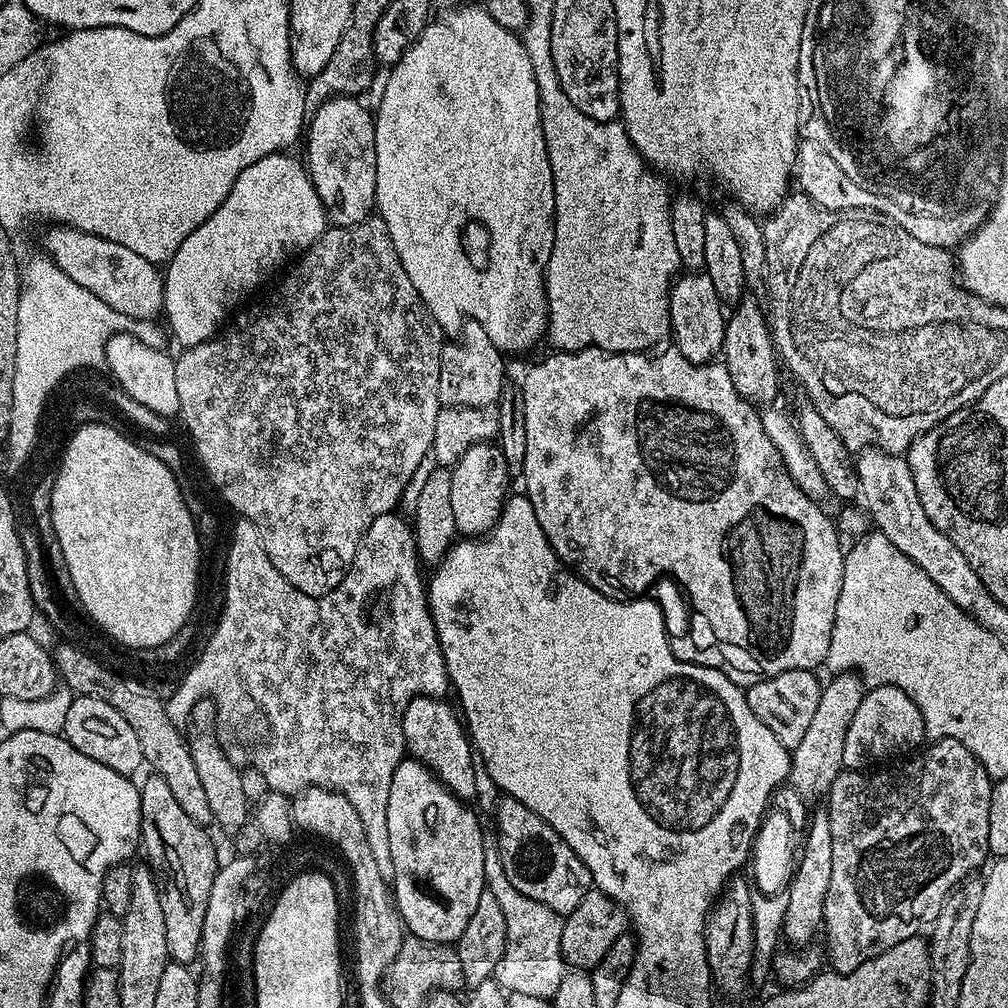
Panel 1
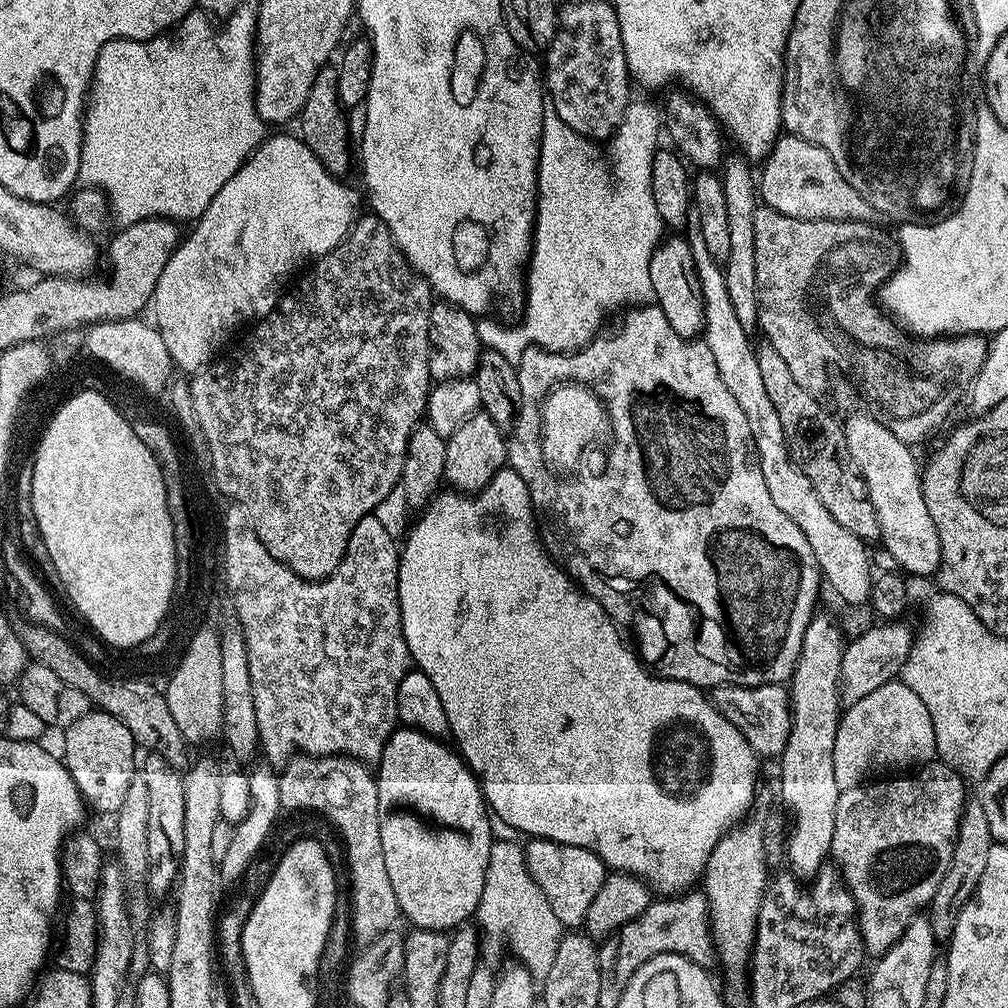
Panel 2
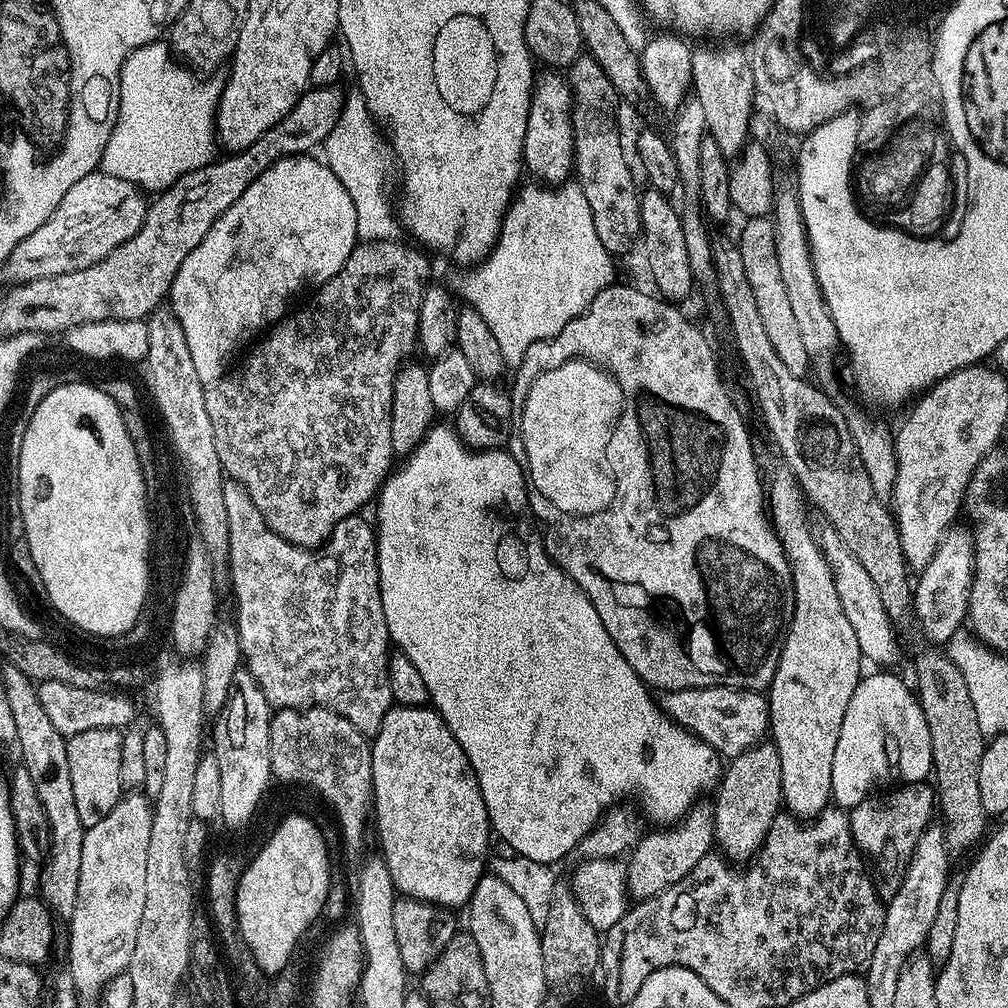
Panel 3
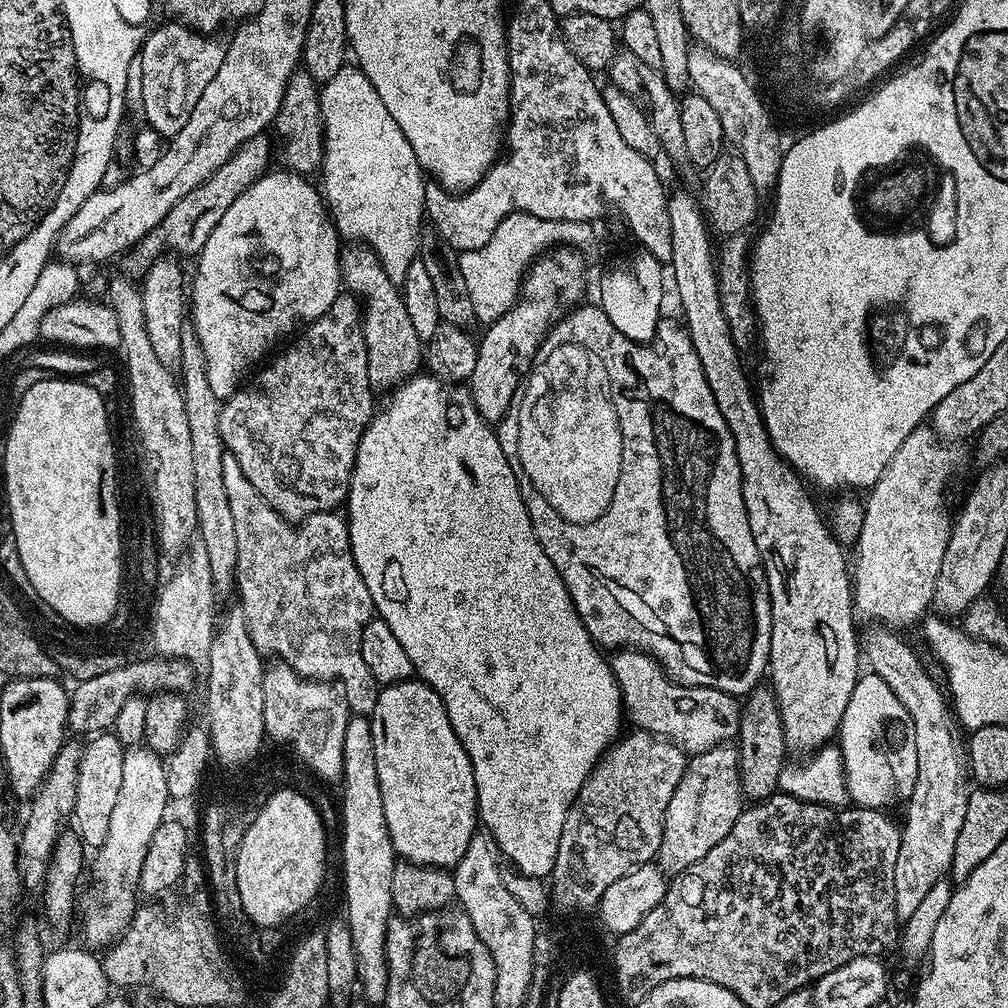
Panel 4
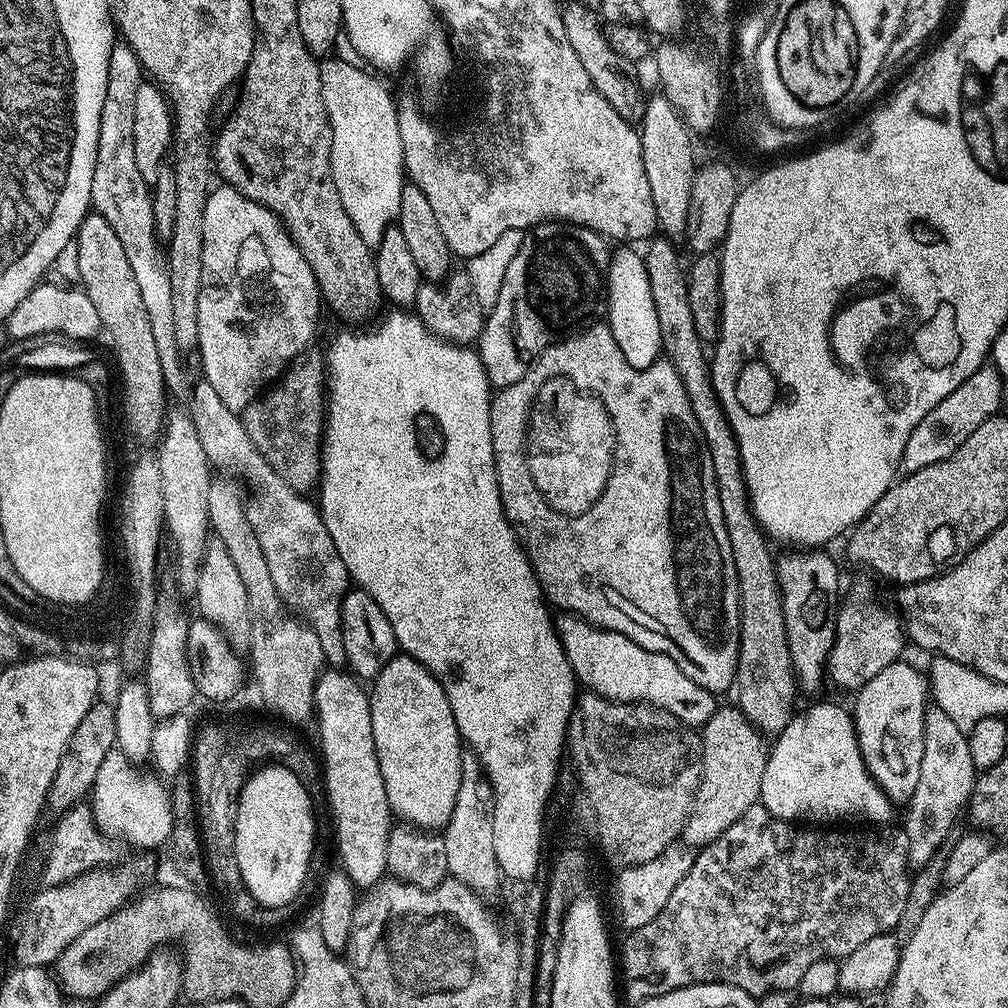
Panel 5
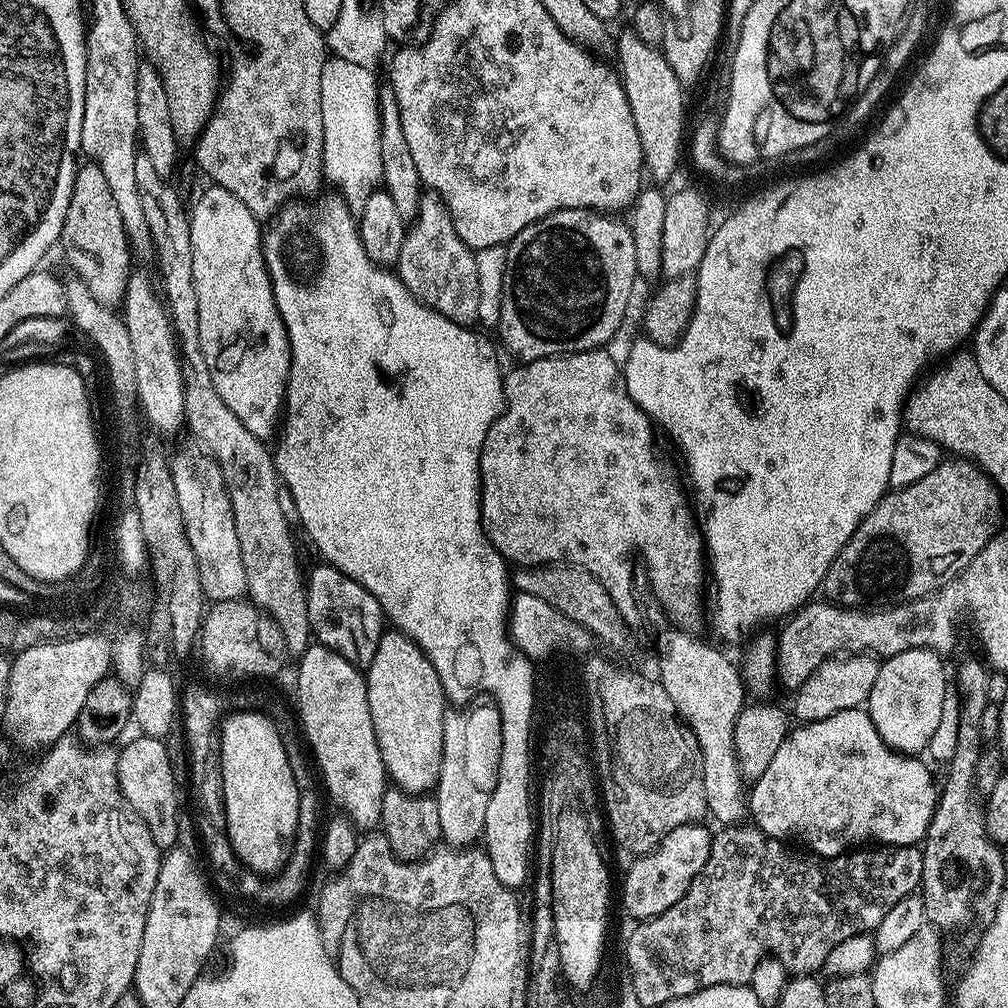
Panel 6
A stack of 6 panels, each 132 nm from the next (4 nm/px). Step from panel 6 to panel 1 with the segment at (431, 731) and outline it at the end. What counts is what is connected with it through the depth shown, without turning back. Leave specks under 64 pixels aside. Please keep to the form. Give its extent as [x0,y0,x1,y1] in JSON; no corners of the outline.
[386,758,486,945]

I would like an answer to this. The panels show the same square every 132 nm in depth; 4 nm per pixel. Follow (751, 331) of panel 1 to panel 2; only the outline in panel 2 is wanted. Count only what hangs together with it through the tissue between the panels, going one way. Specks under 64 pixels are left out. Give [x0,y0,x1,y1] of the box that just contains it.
[722,154,759,329]

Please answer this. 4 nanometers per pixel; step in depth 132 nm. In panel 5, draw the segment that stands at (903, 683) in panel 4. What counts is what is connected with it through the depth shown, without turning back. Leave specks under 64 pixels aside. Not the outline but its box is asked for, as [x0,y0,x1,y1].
[902,706,978,866]

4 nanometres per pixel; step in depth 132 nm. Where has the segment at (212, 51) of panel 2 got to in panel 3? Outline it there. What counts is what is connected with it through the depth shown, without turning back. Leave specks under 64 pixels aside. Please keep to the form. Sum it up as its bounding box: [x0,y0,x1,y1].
[99,42,222,194]

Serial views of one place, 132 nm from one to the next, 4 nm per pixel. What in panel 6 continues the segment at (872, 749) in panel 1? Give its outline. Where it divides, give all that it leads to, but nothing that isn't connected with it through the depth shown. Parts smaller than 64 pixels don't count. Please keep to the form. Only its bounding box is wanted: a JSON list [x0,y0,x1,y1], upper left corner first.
[866,648,950,754]

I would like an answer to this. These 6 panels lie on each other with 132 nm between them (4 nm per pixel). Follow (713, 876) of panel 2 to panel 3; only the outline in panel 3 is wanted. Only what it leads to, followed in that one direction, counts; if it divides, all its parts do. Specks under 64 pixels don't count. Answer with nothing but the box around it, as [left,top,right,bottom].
[715,742,782,862]

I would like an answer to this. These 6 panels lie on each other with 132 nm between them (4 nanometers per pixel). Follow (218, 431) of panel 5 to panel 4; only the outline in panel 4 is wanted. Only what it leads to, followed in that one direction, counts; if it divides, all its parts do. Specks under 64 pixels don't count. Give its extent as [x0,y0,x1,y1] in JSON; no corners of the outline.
[222,454,378,714]

